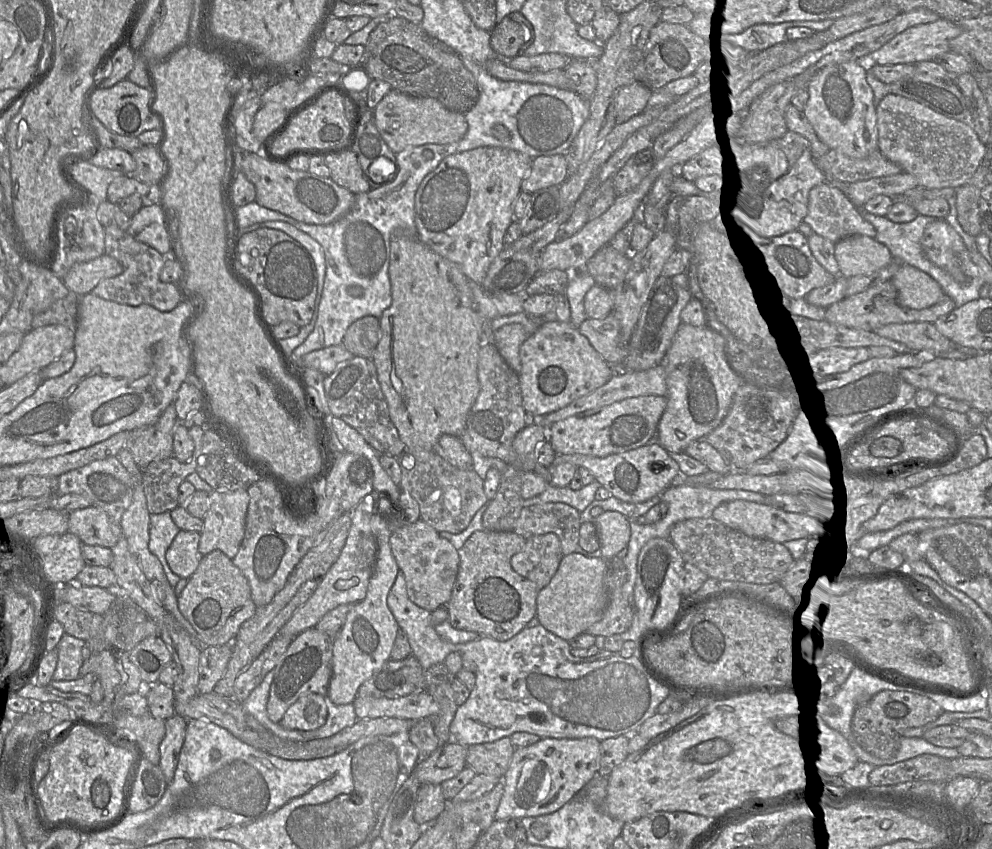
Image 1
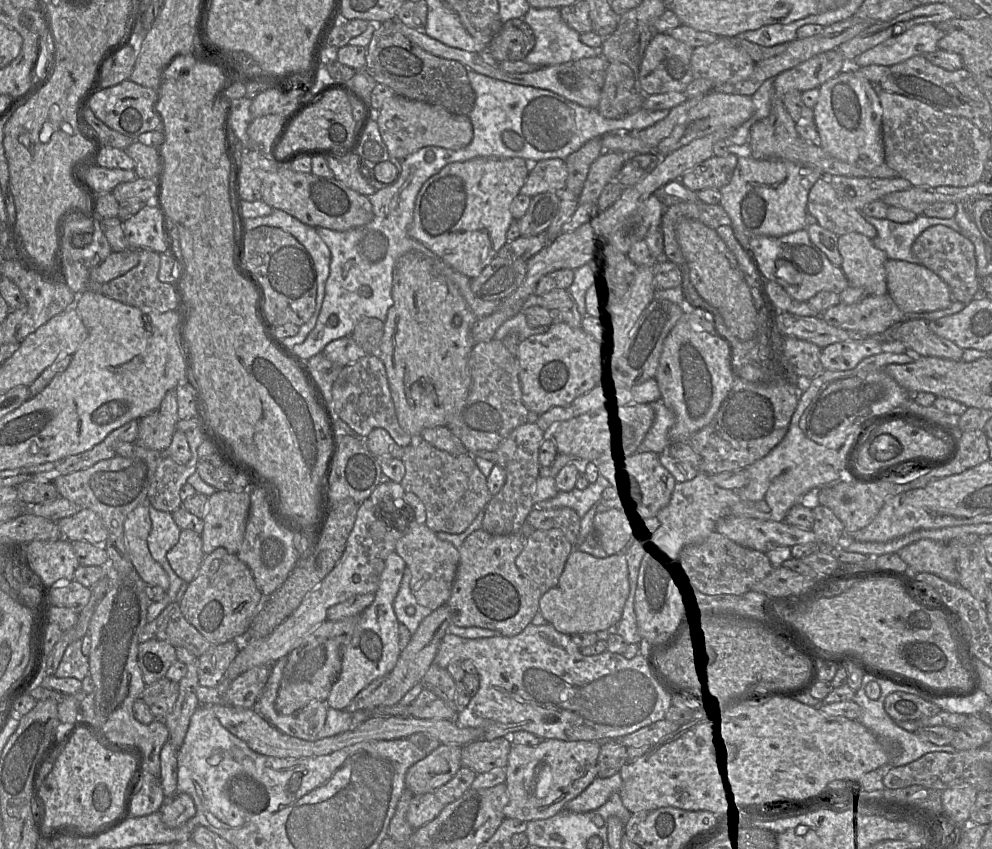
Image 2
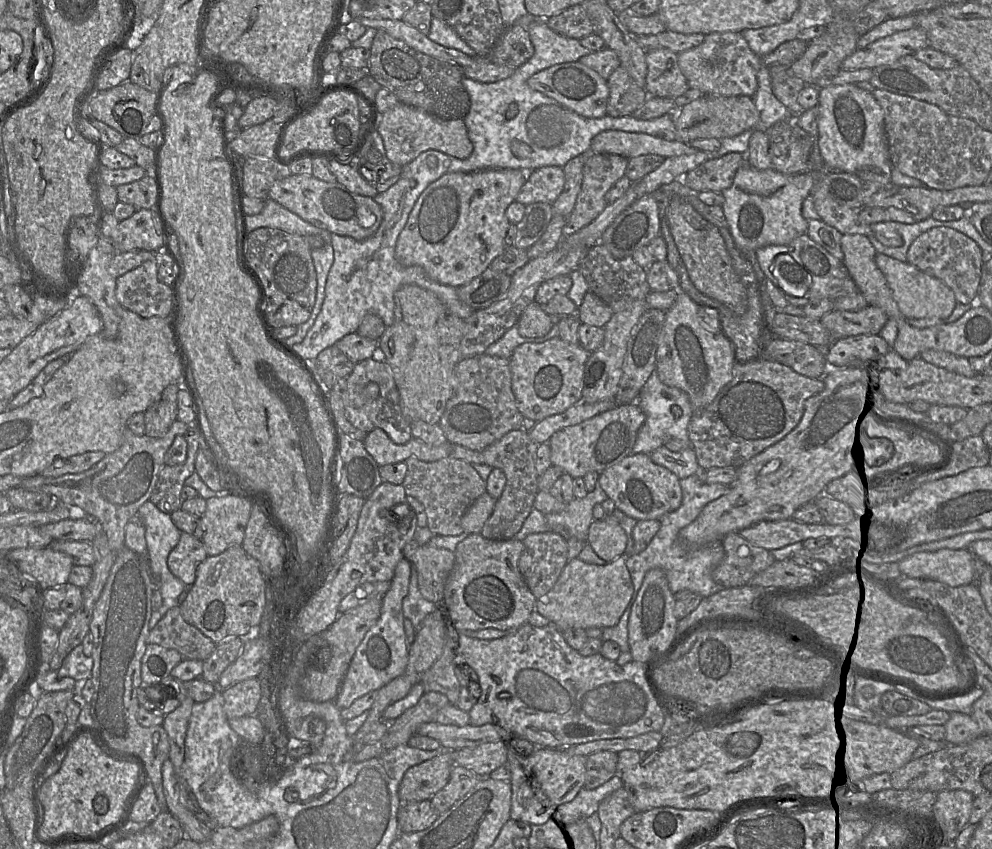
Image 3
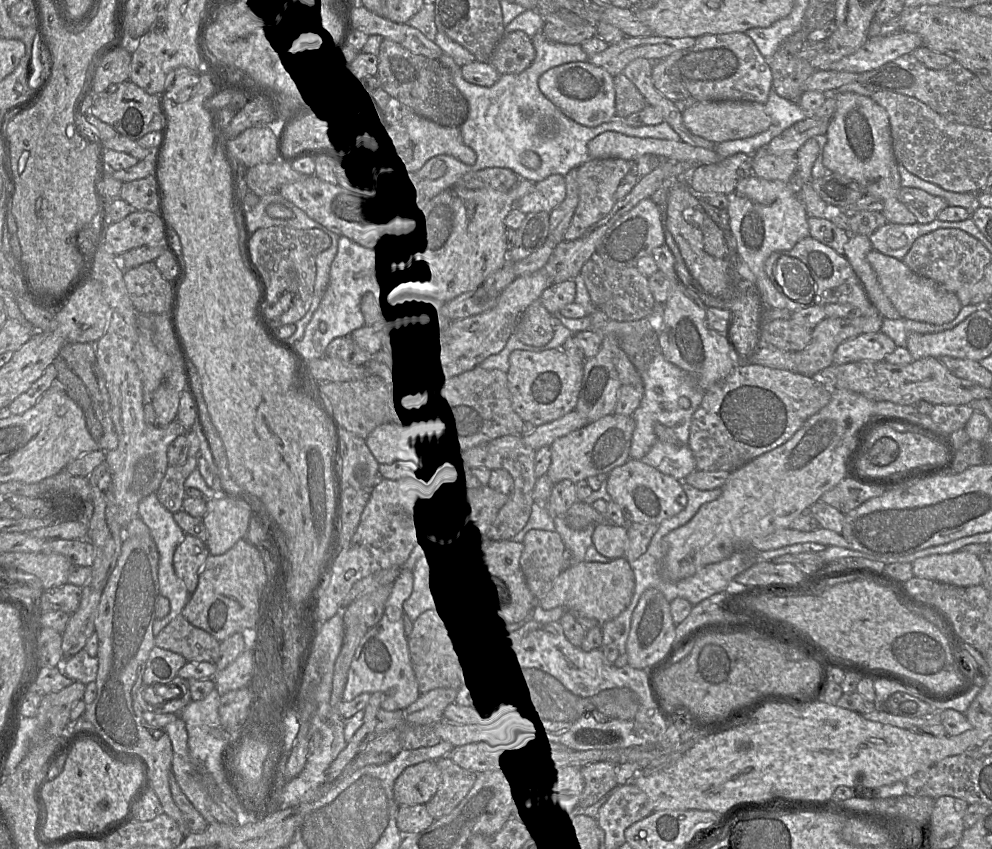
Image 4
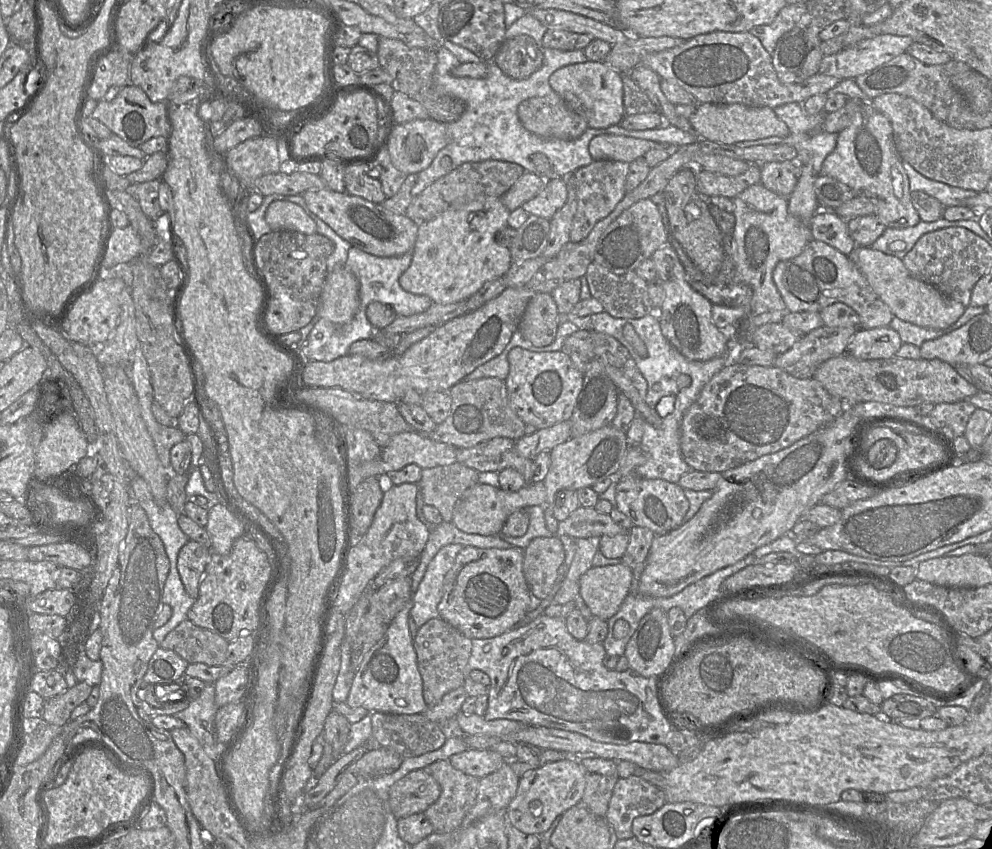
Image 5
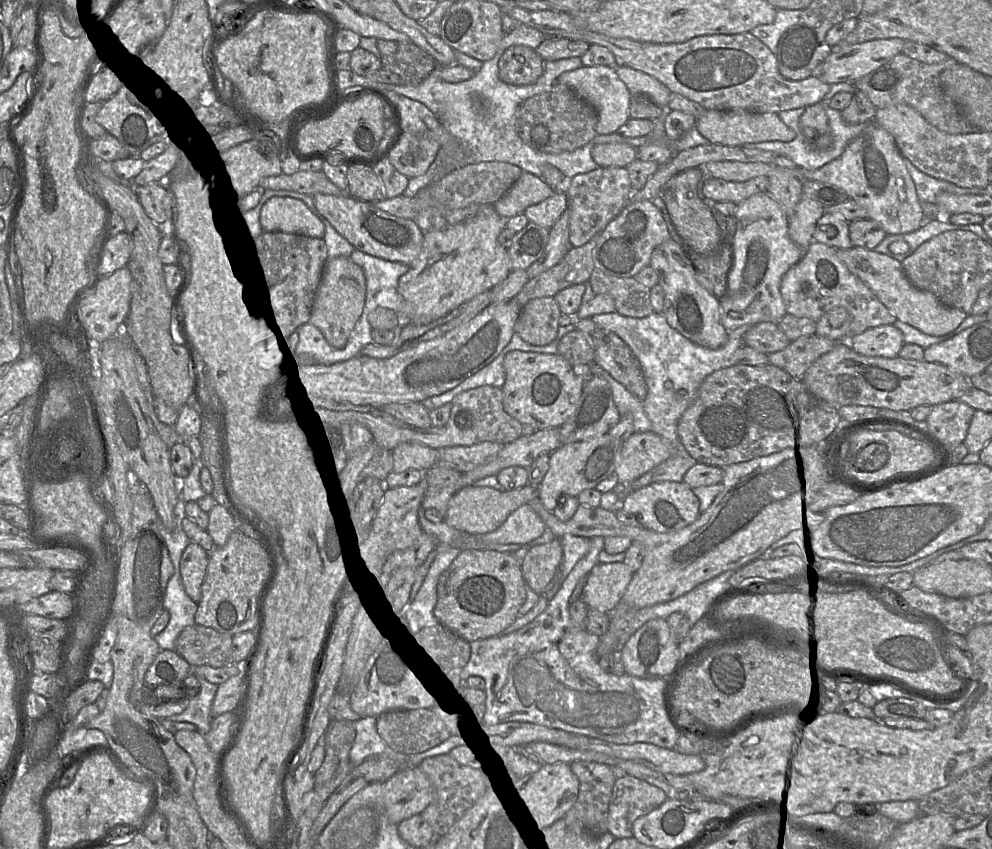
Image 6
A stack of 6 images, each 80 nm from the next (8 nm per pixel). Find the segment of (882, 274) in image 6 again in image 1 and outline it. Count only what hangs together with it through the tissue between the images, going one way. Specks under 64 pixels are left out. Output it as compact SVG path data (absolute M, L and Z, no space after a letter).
M902 264L891 277L898 303L906 308L922 310L938 303L944 296L940 285L925 272Z

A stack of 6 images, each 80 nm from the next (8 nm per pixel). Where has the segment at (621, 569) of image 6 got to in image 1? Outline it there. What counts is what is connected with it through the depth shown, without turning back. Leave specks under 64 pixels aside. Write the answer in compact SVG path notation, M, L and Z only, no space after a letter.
M577 552L564 556L550 583L538 594L537 618L540 624L569 642L600 621L608 602L606 589L608 569L609 562L602 557L588 558Z

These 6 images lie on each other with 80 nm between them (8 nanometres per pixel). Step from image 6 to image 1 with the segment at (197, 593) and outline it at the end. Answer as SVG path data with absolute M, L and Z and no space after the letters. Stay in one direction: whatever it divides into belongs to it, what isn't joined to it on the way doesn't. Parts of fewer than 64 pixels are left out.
M180 530L166 551L169 567L180 578L189 579L198 568L203 558L199 542L199 532Z

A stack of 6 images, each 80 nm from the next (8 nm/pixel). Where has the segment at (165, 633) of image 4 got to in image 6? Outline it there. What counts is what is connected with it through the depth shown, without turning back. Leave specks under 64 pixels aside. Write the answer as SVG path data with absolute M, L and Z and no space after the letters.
M198 624L187 626L179 634L175 651L192 667L238 664L232 662L232 636Z

